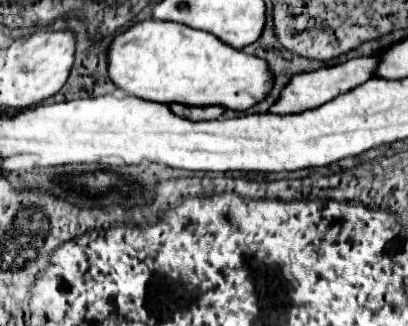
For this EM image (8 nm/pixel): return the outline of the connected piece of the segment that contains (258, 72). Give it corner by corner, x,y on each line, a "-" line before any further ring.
156,19
142,21
114,39
108,73
122,91
146,101
222,105
232,111
248,111
262,103
274,85
274,73
264,59
238,51
212,33

